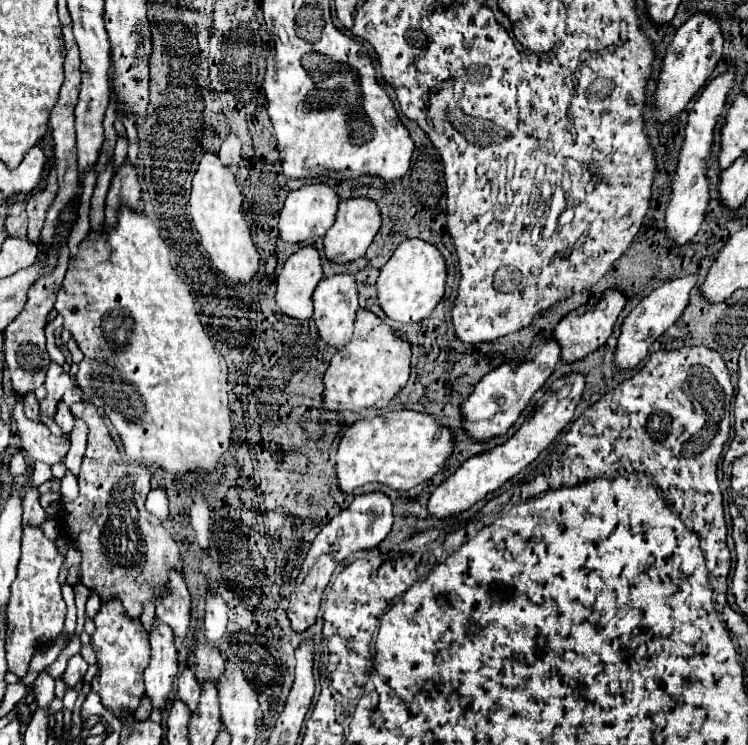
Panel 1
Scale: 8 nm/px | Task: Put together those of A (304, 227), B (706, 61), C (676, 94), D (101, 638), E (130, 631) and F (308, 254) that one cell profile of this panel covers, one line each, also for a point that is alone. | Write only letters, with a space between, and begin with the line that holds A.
A
B C
D E
F

